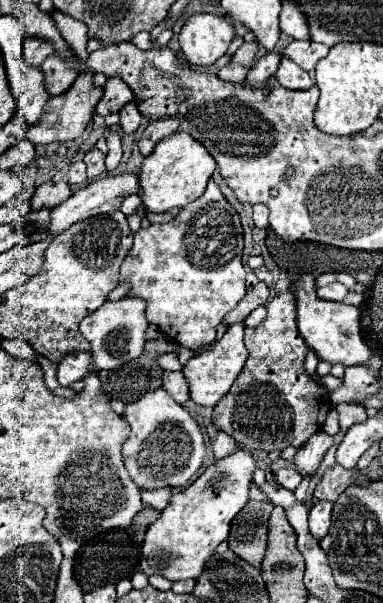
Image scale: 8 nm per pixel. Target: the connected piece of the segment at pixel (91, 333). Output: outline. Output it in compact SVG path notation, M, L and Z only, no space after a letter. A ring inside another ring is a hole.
M130 297L120 299L114 303L104 303L98 311L84 317L80 323L82 337L92 345L92 369L96 373L100 371L112 371L120 365L136 359L144 351L144 331L148 327L148 321L144 317L144 301Z

